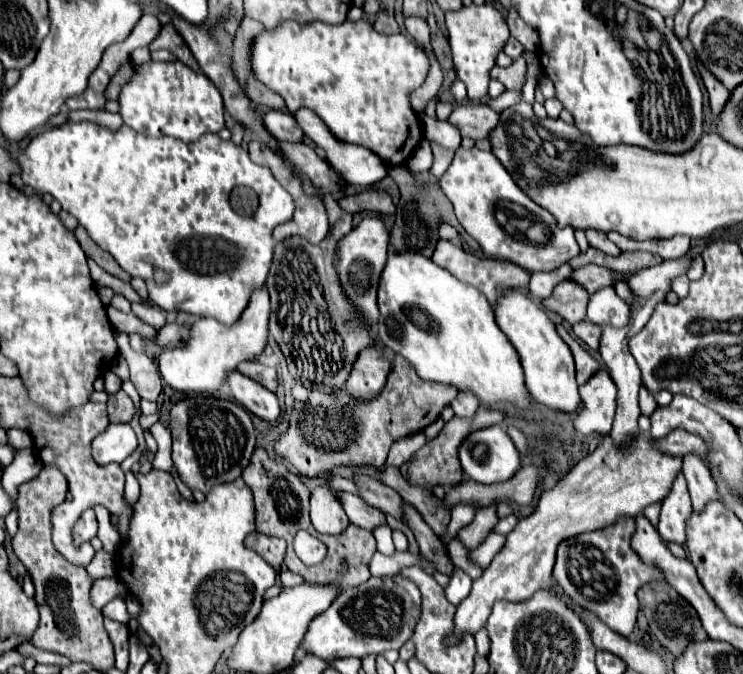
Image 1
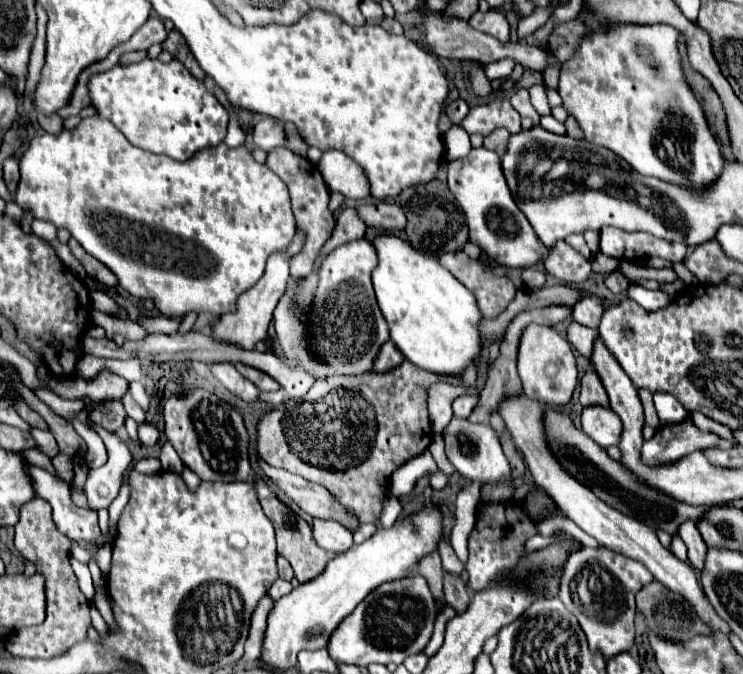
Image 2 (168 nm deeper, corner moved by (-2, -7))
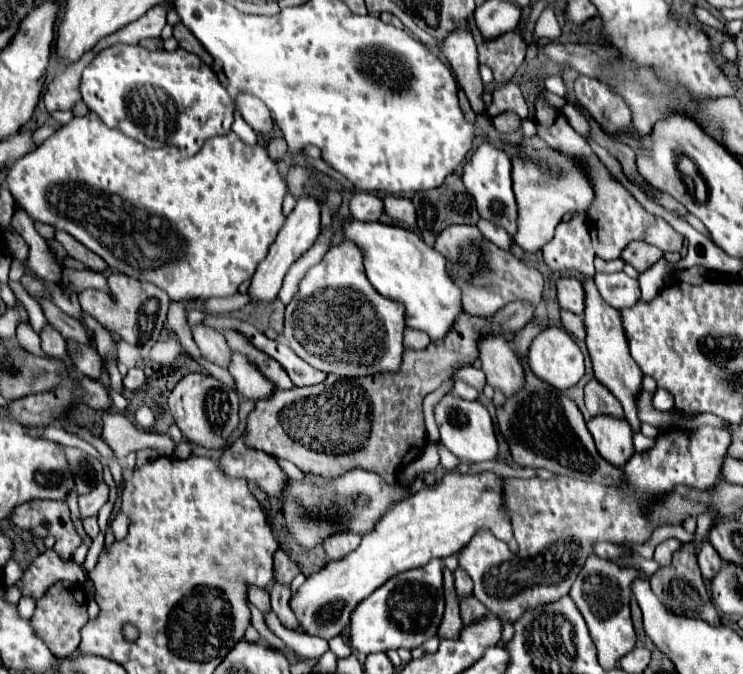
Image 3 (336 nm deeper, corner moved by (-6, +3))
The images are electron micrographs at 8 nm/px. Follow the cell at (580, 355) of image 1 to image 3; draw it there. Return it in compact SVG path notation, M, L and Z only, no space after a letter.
M592 378L586 384L584 392L586 392L586 408L590 416L614 416L620 420L626 418L622 404L616 400L616 396L606 386L602 386L596 378Z

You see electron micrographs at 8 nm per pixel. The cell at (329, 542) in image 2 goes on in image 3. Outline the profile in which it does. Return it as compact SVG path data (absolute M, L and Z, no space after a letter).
M338 534L338 536L332 536L330 540L326 540L324 544L324 550L328 554L330 560L340 560L344 556L348 556L350 552L354 552L360 544L360 536L354 536L354 534Z

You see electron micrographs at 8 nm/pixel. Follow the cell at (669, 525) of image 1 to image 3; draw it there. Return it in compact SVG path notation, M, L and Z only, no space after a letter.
M704 542L698 552L698 564L700 564L702 578L710 582L718 574L718 568L722 566L722 558L718 556L718 552L714 552L714 548L710 548L708 542Z

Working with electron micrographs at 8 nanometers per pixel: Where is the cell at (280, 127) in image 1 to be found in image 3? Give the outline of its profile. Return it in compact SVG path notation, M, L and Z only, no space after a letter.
M238 94L238 98L236 98L236 110L252 126L252 130L256 130L260 134L272 132L274 120L272 120L272 114L264 106L262 100L254 98L252 94Z

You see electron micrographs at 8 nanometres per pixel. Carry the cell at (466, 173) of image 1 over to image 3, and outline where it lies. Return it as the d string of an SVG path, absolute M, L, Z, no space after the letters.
M484 142L476 148L476 152L464 164L462 182L464 182L466 190L472 194L480 218L486 218L486 220L506 228L506 232L512 236L516 232L516 214L518 212L516 212L516 200L514 200L514 192L512 192L510 172L512 172L512 162L506 156L506 152Z

